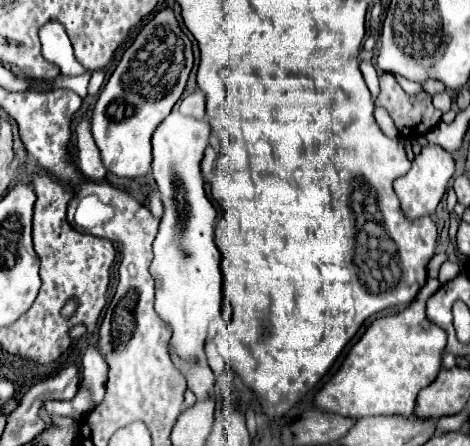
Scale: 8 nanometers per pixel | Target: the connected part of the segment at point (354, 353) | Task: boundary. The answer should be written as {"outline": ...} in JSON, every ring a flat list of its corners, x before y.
{"outline":[[428,278,414,302,392,316,376,318,360,340,350,348,338,372,316,392,314,406,346,418,364,416,412,416,418,392,440,372,446,332,426,318,426,300,440,288,436,278]]}

